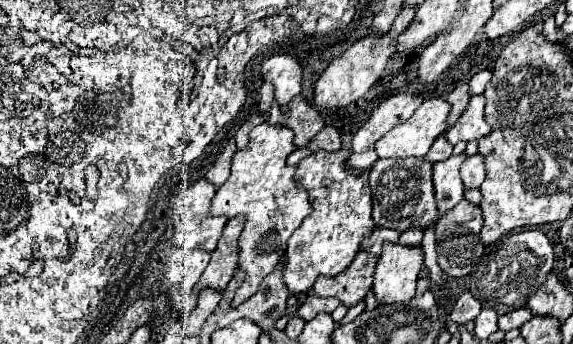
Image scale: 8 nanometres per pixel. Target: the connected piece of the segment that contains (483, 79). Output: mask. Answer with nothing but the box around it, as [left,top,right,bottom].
[469,70,491,96]

